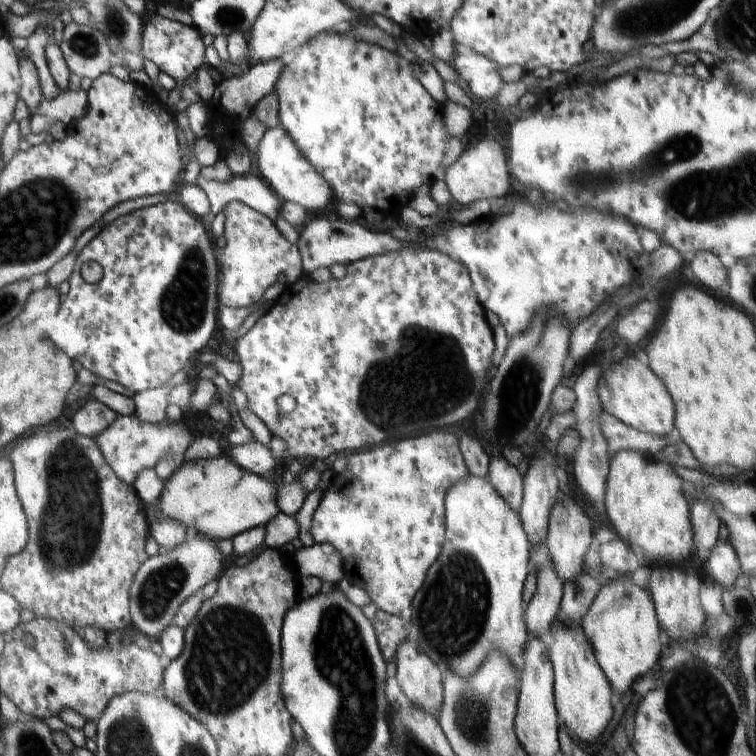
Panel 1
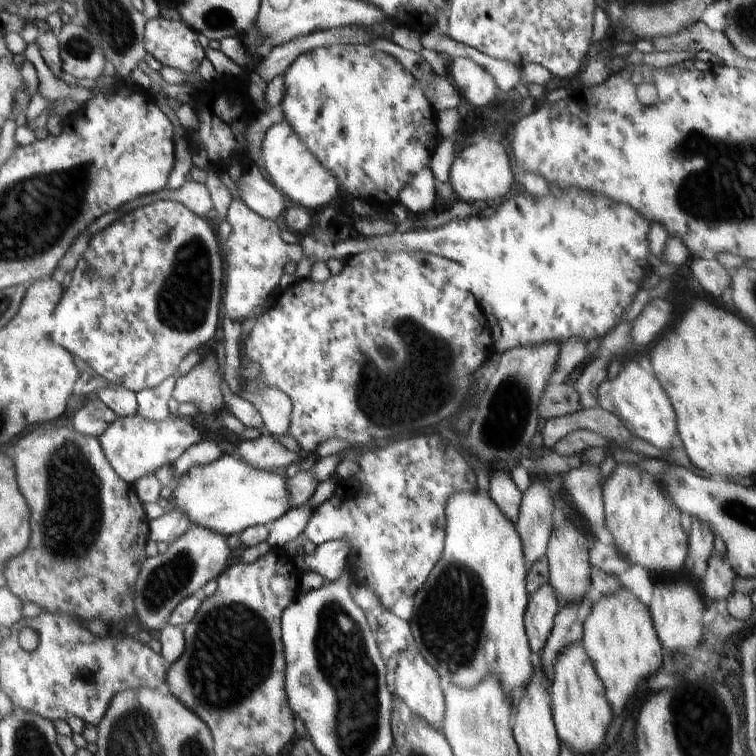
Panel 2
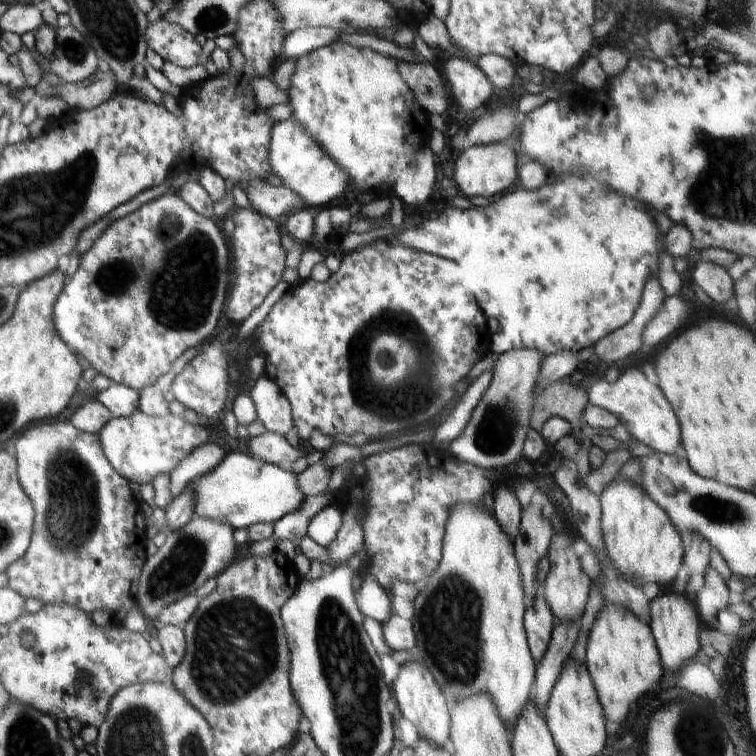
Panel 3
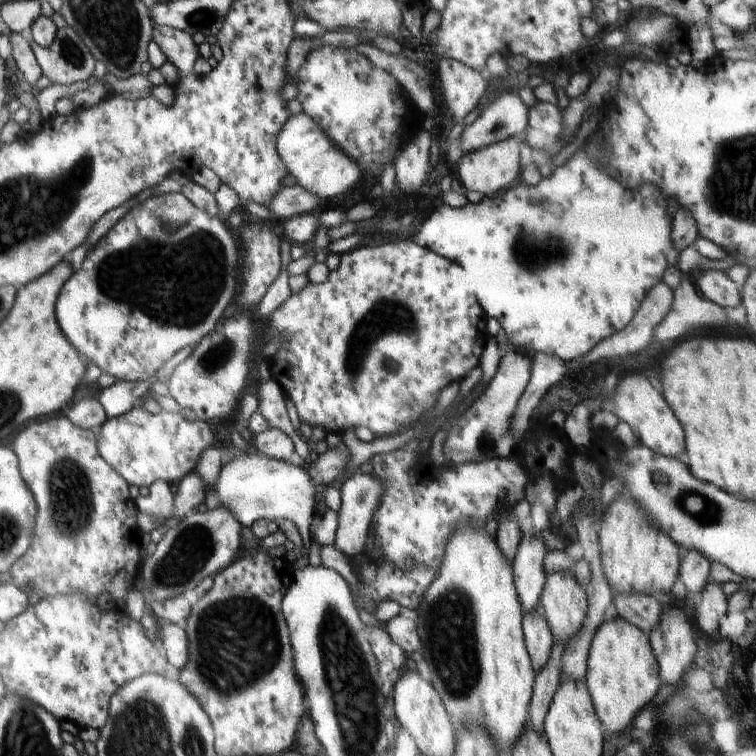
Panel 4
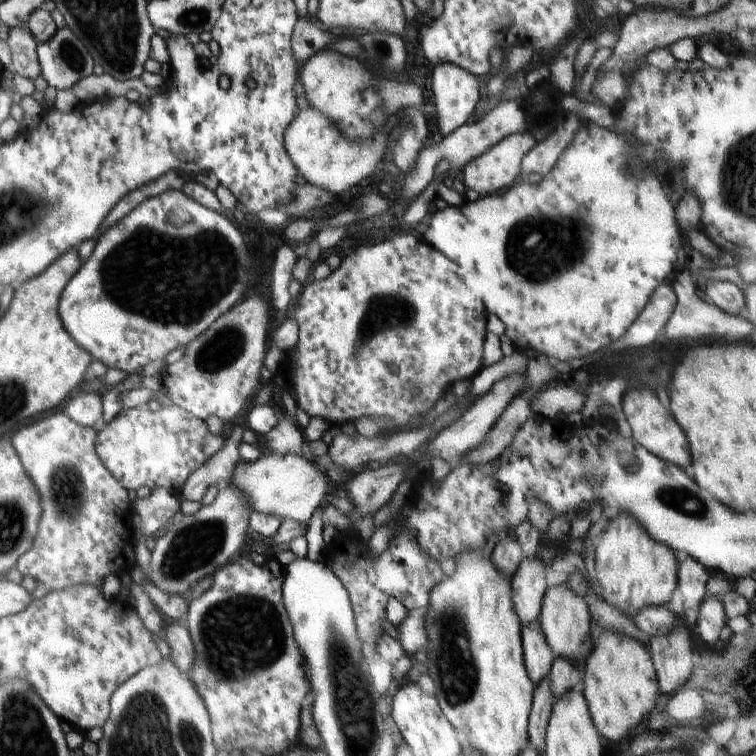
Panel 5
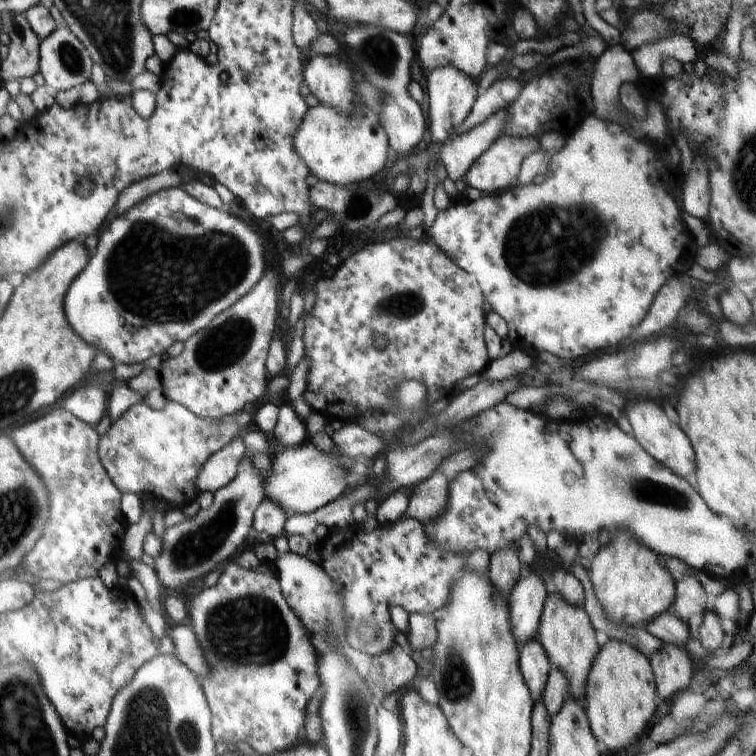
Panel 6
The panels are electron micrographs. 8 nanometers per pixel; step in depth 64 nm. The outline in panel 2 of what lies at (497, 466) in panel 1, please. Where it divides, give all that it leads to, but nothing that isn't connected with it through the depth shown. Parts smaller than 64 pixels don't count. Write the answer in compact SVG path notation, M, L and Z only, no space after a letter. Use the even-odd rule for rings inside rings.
M496 470L490 476L490 497L494 504L506 514L506 518L516 520L518 508L520 508L520 490L512 482L510 474L506 470Z

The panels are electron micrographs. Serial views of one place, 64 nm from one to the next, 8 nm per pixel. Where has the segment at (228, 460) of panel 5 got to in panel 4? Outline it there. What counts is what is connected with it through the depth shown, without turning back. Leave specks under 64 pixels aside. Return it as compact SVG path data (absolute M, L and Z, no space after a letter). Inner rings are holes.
M192 472L179 482L178 488L174 497L171 516L181 521L192 514L196 508L200 508L205 497L206 484L198 475Z

